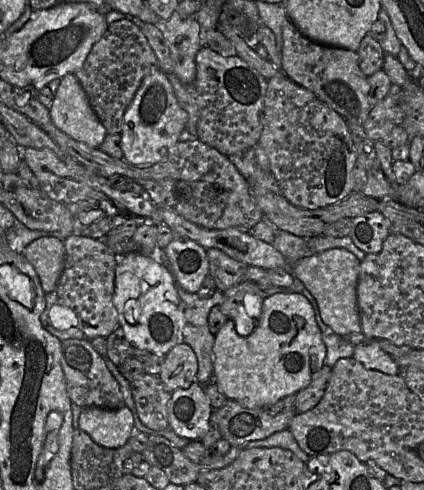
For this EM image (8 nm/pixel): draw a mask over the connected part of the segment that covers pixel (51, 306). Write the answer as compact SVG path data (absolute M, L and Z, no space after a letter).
M54 290L45 295L46 307L40 316L43 327L61 341L86 339L78 328L76 315L59 303L58 293Z

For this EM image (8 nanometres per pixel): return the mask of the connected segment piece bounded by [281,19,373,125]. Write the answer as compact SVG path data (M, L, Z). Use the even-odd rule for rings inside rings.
M290 19L283 27L282 38L282 72L295 83L312 91L346 122L363 125L373 106L368 97L368 78L359 67L358 52L318 43L303 34Z

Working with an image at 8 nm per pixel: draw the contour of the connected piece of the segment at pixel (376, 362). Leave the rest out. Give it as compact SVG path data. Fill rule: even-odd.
M371 340L354 347L353 358L365 368L388 375L401 374L397 361L386 353L379 345L379 340Z

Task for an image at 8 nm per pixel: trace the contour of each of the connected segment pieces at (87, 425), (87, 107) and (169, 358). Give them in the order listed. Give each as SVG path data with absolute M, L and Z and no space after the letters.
M127 406L110 410L84 408L79 417L79 428L97 444L108 449L125 445L134 431L134 420Z
M66 74L60 79L49 112L57 128L91 148L100 148L108 135L74 74Z
M181 342L165 356L159 377L164 389L172 393L177 389L187 389L197 382L198 360L193 349Z

